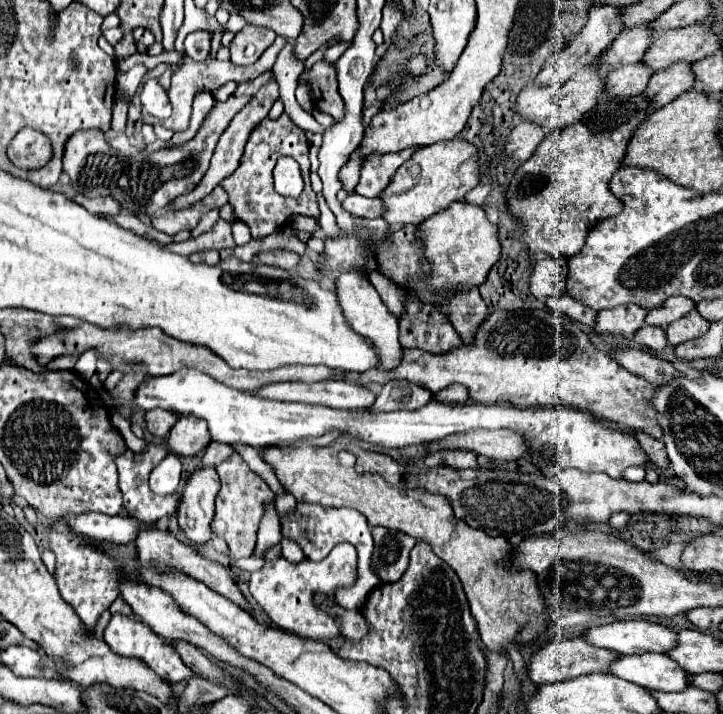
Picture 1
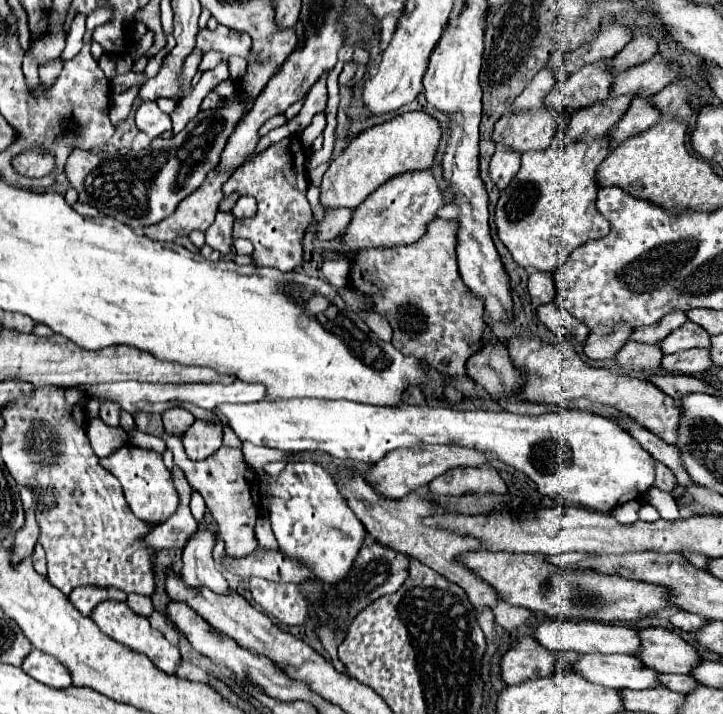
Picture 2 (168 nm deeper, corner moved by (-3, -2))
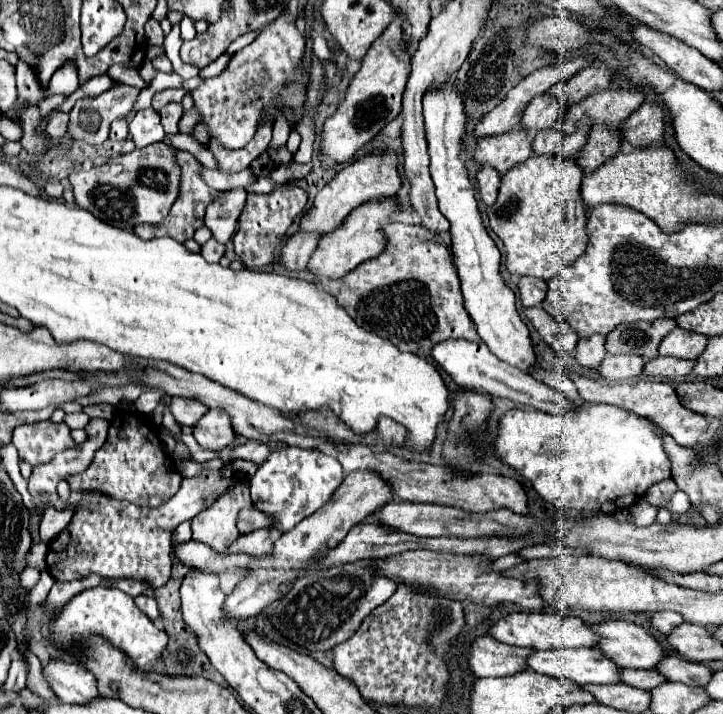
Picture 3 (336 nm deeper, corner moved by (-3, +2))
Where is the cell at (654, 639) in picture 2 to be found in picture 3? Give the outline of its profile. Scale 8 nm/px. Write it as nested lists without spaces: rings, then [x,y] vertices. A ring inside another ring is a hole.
[[[609,621],[609,623],[601,623],[601,625],[593,625],[593,629],[601,635],[599,647],[605,653],[605,657],[613,659],[619,667],[655,669],[655,663],[659,663],[659,659],[665,659],[669,655],[663,649],[663,645],[647,629],[643,629],[631,621]]]

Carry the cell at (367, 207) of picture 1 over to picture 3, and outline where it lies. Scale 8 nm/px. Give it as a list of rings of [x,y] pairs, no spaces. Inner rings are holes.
[[[299,231],[289,237],[287,245],[281,251],[281,263],[287,269],[301,271],[307,267],[307,259],[311,259],[311,253],[315,251],[321,235],[311,235],[309,231]]]

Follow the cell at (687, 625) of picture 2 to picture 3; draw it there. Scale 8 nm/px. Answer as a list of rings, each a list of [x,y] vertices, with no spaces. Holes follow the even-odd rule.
[[[663,611],[663,613],[655,613],[651,617],[651,625],[665,635],[669,635],[675,627],[679,627],[679,623],[683,623],[683,617],[675,611]]]

